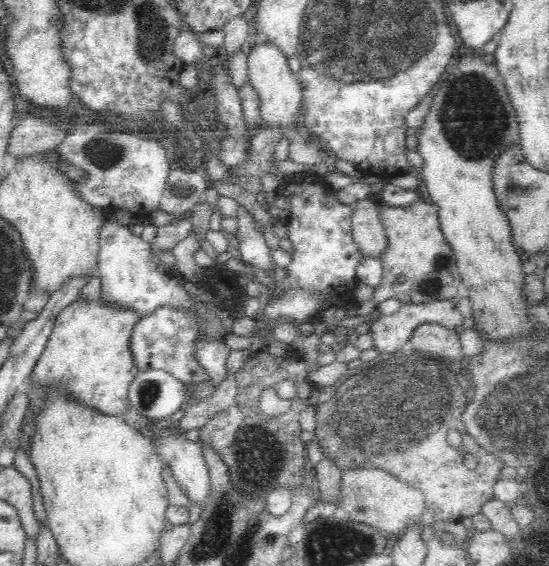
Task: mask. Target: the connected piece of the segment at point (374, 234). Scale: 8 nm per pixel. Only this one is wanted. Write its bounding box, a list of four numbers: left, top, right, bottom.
[351,197,388,259]

